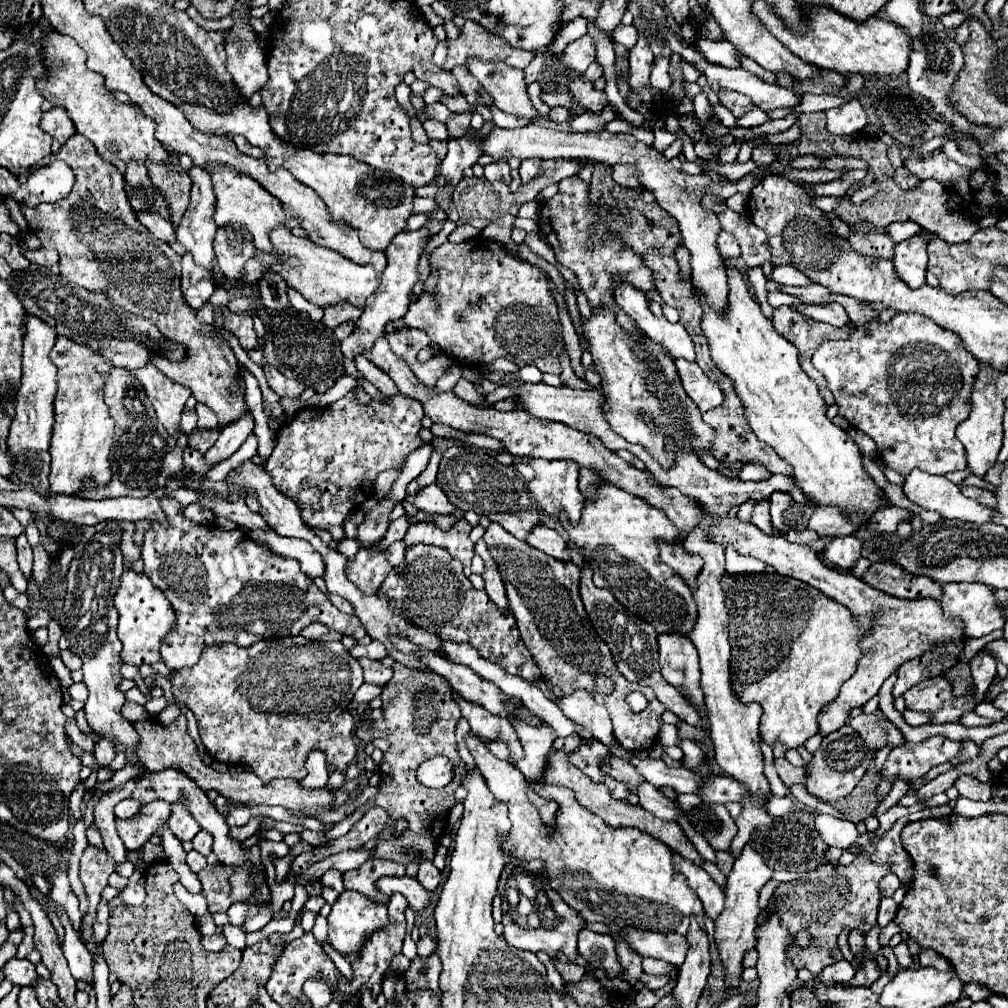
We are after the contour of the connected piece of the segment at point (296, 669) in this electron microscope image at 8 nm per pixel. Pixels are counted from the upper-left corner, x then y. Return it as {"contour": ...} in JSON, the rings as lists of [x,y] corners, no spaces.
{"contour":[[[301,636],[261,640],[249,648],[237,648],[235,644],[211,646],[203,658],[187,670],[179,670],[171,678],[173,696],[185,702],[195,714],[199,724],[199,736],[213,760],[225,764],[249,764],[253,772],[263,780],[273,778],[305,778],[305,758],[311,750],[327,754],[327,762],[335,766],[349,766],[357,756],[353,742],[353,716],[331,714],[331,706],[347,706],[363,684],[363,670],[359,662],[345,650],[341,642],[313,642]]]}

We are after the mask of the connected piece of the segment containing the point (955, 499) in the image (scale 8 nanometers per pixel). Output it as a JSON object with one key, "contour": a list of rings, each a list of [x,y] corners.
{"contour":[[[913,470],[911,474],[905,476],[905,482],[903,482],[903,492],[905,496],[925,508],[925,510],[935,510],[939,512],[943,518],[949,518],[949,520],[961,520],[961,522],[971,522],[971,524],[987,524],[987,522],[993,522],[993,514],[995,510],[977,502],[975,498],[967,498],[961,488],[953,482],[949,482],[945,476],[933,476],[933,474],[927,474],[927,472],[921,472],[921,470]]]}

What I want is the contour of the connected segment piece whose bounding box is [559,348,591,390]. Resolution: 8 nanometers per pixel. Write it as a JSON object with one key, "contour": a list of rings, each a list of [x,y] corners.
{"contour":[[[564,348],[560,352],[559,356],[560,364],[562,367],[562,373],[560,374],[560,378],[563,382],[563,385],[573,388],[573,389],[582,389],[582,390],[590,390],[590,385],[585,381],[577,378],[575,375],[571,364],[570,358],[566,348]]]}

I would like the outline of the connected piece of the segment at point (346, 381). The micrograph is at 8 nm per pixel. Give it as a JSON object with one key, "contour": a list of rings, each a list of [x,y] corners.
{"contour":[[[344,376],[340,379],[337,379],[334,386],[331,389],[334,389],[334,397],[343,397],[347,392],[351,390],[357,390],[360,388],[358,382],[351,376]]]}

